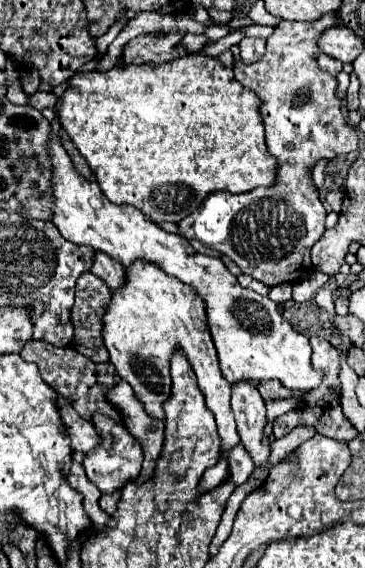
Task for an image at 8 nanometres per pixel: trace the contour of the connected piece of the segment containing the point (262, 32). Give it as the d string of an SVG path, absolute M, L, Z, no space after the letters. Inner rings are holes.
M253 24L238 29L231 29L230 33L234 33L237 31L244 33L244 36L246 37L258 37L267 40L268 37L273 33L274 28L270 26L262 26L262 25L255 26L255 24Z

